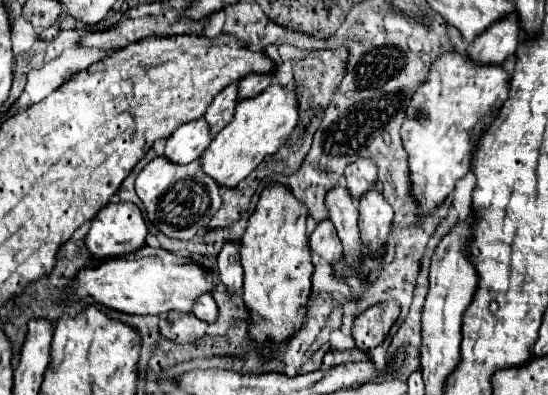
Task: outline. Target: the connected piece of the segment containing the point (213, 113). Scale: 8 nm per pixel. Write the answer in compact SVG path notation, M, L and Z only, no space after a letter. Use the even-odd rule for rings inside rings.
M239 82L229 84L215 96L211 106L207 108L205 120L213 124L213 134L217 134L223 126L227 126L229 120L233 118L233 112L237 106L237 92L239 92Z

